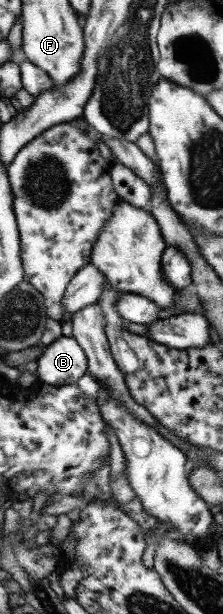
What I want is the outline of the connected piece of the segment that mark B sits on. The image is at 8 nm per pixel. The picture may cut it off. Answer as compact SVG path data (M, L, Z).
M61 335L43 349L35 359L38 384L72 385L86 372L85 354L72 335Z

